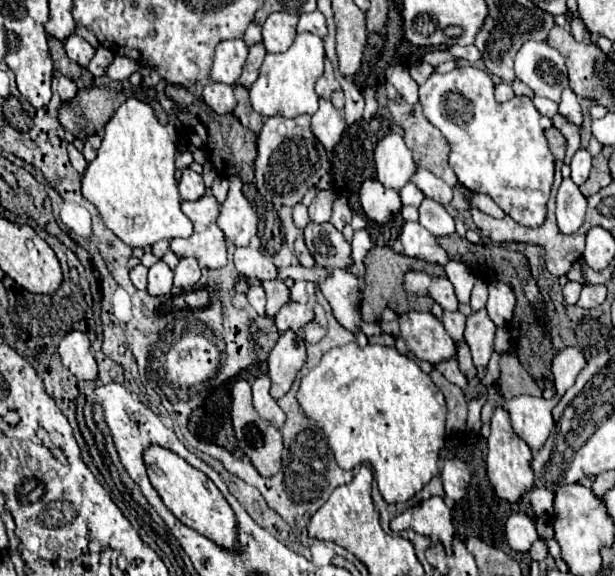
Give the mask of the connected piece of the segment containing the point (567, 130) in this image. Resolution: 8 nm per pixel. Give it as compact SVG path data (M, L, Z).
M558 115L558 129L560 129L560 133L566 137L566 141L568 141L566 159L564 159L564 163L568 165L570 159L572 159L572 155L574 155L574 153L578 151L578 147L580 147L580 127L578 127L576 123L572 123L570 119L566 119L564 115Z

